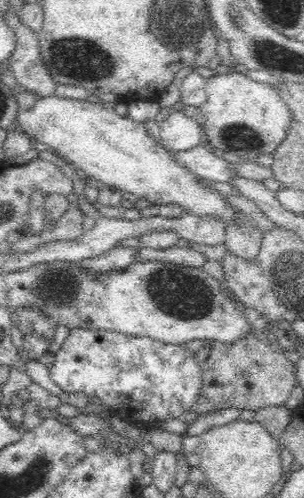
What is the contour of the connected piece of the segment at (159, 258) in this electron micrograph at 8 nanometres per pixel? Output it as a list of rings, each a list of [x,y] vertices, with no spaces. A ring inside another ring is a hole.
[[[174,246],[166,250],[142,248],[138,252],[138,261],[142,263],[146,263],[147,261],[164,262],[178,266],[186,266],[187,268],[194,268],[196,270],[202,270],[204,264],[208,262],[205,256],[192,249],[192,246],[187,248]]]

